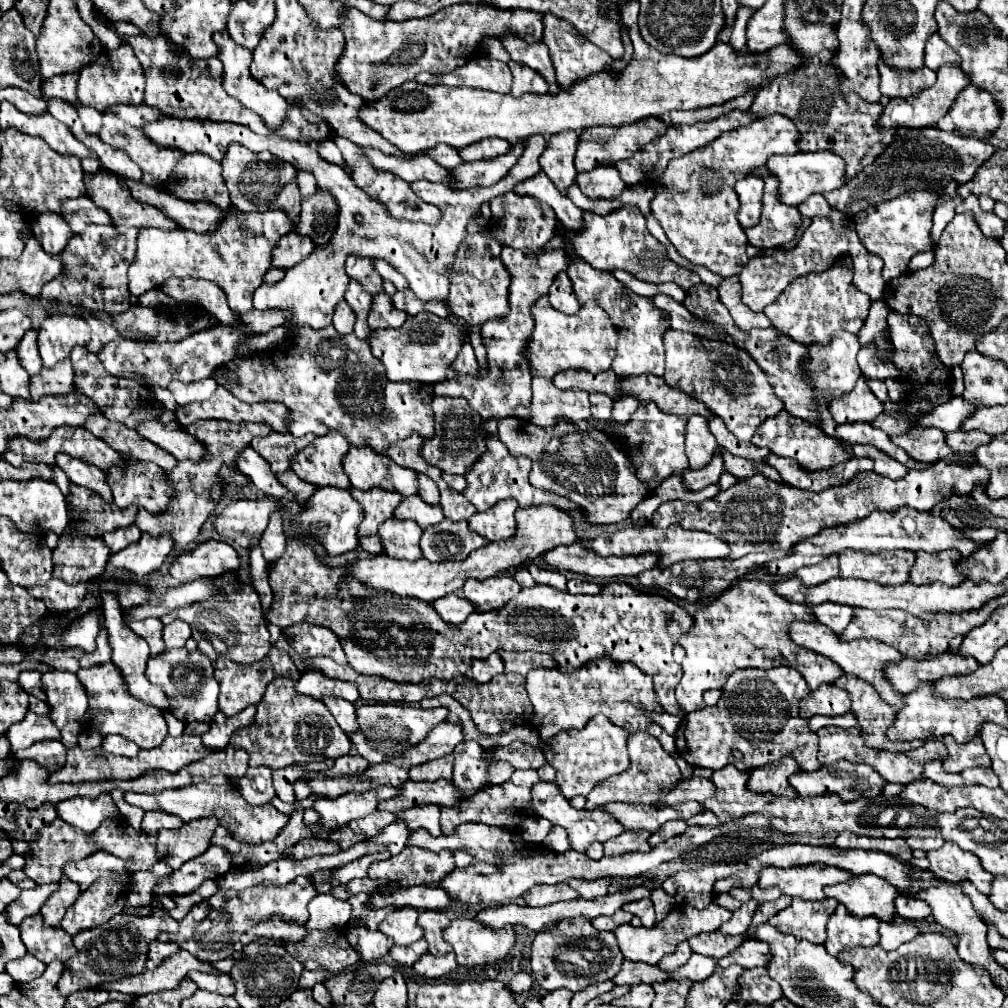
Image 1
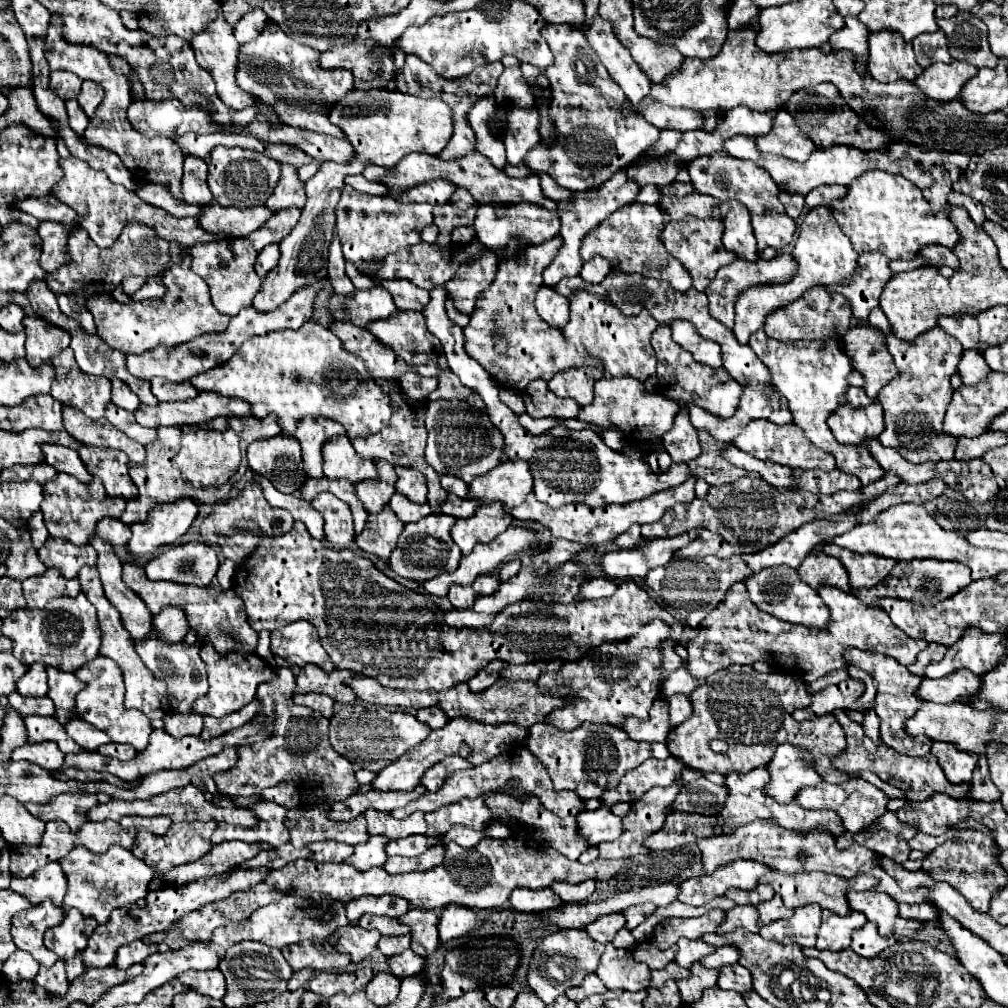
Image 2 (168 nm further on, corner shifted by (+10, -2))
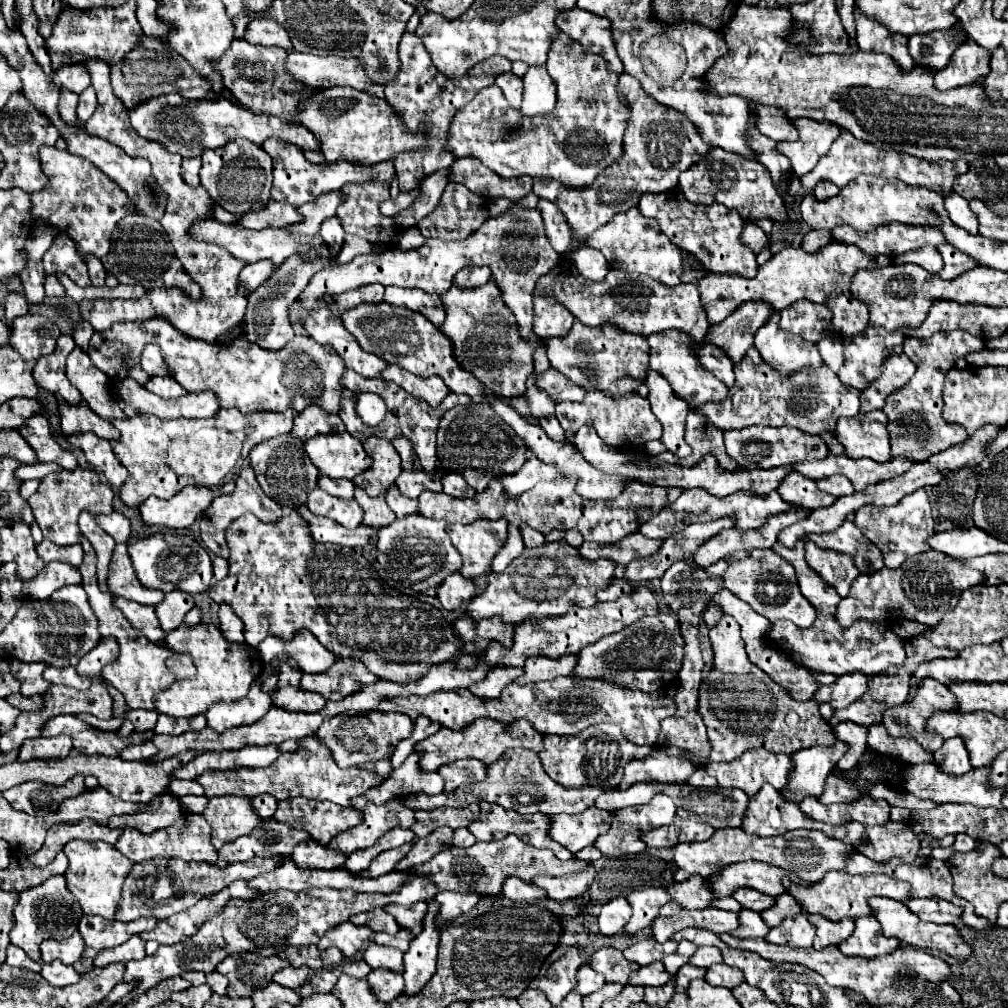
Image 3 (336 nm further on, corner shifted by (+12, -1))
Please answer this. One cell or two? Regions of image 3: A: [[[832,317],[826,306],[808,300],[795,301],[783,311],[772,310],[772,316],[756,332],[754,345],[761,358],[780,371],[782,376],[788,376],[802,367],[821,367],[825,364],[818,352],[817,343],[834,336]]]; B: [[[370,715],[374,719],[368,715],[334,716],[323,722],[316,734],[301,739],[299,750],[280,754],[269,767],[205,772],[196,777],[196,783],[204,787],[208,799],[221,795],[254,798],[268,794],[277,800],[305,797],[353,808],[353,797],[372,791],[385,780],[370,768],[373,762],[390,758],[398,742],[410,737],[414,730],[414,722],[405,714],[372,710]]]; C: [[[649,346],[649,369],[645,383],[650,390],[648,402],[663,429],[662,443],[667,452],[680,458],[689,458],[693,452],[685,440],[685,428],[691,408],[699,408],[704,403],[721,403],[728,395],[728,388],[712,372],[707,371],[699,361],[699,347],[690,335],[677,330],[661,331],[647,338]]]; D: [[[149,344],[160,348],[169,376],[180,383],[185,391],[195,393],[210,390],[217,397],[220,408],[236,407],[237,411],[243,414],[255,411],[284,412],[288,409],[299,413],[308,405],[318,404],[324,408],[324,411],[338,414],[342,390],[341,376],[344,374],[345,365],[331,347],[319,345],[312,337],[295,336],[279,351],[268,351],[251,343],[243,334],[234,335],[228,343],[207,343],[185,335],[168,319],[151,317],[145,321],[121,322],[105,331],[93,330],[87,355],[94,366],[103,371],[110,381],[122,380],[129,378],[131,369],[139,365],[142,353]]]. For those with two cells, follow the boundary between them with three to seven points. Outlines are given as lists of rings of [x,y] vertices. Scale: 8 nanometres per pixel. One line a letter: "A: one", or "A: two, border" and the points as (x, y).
A: two, border (781, 311), (778, 321), (781, 328), (816, 344)
B: two, border (315, 734), (314, 736), (327, 748), (337, 766), (341, 768), (347, 766), (369, 767)
C: two, border (649, 368), (659, 372), (671, 386), (671, 389), (691, 407)
D: one

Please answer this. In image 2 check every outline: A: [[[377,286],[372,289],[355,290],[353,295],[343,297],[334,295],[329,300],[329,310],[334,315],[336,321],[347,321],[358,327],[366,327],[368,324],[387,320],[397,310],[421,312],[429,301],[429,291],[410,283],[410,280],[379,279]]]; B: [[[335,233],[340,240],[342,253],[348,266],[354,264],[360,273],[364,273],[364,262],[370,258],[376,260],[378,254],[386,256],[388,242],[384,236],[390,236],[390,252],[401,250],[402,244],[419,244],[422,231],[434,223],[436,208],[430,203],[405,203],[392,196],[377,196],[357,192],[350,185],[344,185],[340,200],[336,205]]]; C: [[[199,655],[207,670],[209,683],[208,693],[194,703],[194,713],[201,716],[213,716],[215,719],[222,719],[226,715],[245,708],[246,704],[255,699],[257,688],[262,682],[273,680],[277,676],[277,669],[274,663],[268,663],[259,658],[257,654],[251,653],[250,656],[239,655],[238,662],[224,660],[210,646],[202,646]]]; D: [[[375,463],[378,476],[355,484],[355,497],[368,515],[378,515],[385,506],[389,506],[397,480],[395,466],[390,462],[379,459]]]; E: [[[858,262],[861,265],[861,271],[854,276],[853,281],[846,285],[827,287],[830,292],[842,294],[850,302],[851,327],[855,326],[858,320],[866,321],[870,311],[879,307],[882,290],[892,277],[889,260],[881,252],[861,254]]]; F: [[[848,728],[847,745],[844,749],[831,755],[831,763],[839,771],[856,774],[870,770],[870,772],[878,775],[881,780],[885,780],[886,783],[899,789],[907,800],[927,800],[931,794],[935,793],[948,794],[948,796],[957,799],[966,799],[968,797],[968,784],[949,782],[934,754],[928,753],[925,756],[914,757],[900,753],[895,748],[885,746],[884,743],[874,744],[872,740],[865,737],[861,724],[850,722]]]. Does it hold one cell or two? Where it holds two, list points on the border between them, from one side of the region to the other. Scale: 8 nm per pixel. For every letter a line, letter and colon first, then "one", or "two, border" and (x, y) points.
A: two, border (378, 285), (381, 285), (389, 293), (393, 304), (398, 309)
B: one
C: one
D: one
E: one
F: one

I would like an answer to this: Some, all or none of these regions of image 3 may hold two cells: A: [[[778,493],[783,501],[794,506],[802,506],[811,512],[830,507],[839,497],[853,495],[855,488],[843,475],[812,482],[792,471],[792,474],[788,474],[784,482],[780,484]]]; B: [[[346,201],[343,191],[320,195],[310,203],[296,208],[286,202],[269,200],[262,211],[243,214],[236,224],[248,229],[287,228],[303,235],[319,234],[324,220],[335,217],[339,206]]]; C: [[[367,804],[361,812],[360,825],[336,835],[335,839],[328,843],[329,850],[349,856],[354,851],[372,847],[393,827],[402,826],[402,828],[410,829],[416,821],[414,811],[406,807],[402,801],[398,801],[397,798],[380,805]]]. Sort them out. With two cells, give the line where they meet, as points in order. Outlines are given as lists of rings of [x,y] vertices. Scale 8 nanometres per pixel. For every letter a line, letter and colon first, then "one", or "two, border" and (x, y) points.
A: two, border (816, 482), (815, 484), (822, 491), (832, 494), (836, 498)
B: two, border (297, 208), (304, 220), (287, 228)
C: one

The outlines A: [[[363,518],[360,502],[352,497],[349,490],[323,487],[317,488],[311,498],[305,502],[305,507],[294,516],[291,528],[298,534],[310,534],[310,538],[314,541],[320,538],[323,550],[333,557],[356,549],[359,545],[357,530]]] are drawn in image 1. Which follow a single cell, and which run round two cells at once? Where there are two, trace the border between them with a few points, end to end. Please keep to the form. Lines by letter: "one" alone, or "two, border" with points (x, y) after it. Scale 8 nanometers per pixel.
A: one

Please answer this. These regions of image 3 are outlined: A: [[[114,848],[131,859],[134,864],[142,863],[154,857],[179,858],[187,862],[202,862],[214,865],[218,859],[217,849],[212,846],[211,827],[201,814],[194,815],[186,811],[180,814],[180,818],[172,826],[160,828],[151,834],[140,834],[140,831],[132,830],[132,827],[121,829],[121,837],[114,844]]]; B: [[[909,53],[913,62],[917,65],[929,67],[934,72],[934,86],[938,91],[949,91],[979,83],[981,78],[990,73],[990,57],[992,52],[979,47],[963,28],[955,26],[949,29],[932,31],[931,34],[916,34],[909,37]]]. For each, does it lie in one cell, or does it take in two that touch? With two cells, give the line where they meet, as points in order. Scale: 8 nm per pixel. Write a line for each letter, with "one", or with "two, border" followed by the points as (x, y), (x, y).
A: one
B: two, border (968, 39), (955, 49), (945, 66), (934, 72)

